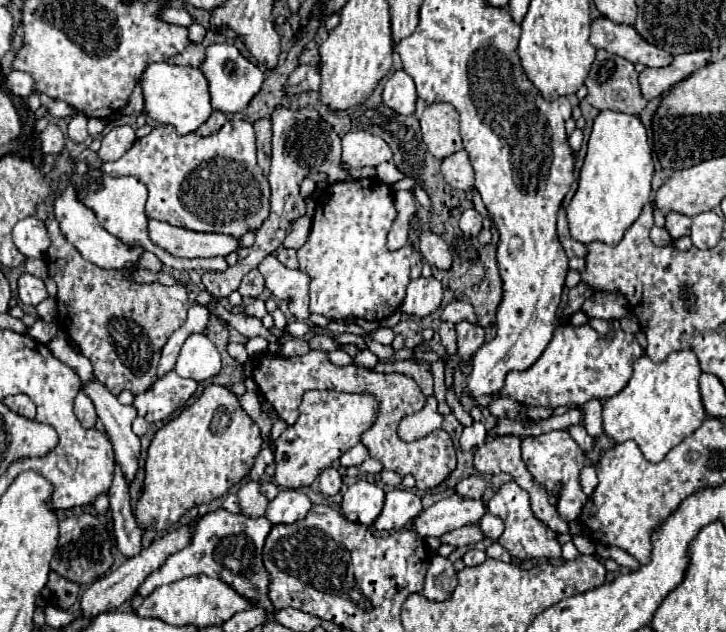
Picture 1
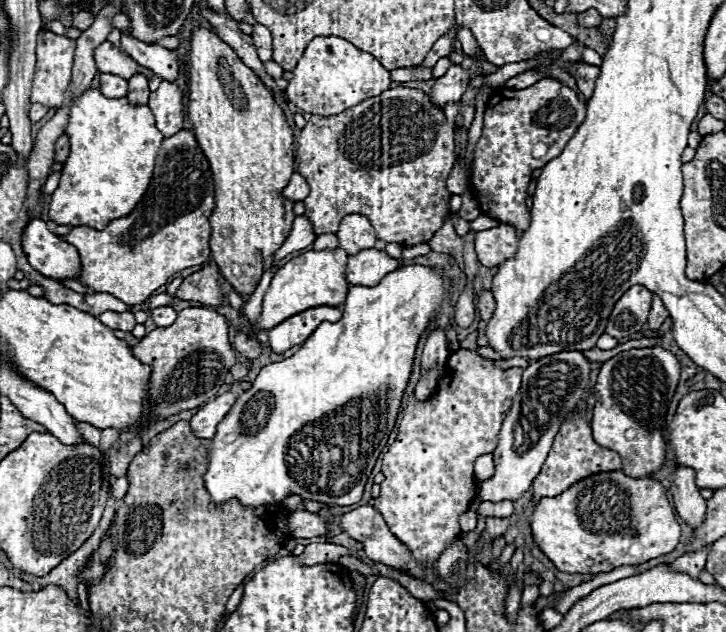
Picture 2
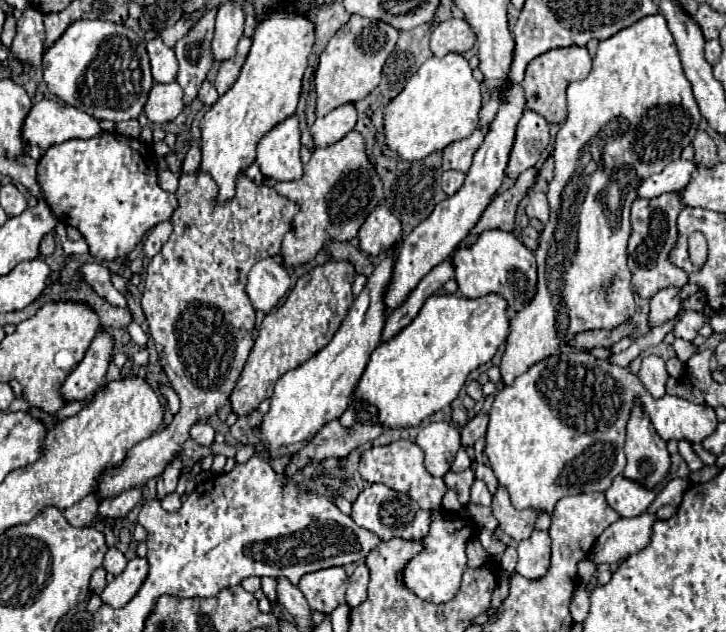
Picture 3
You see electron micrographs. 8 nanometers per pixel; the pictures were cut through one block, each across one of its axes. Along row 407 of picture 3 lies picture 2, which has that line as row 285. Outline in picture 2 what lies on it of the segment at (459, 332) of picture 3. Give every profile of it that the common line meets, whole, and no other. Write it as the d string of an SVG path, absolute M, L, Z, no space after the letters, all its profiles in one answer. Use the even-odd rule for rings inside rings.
M422 264L400 266L394 272L388 272L376 286L350 286L346 302L344 302L342 318L336 324L322 322L312 332L312 336L300 346L300 350L294 356L290 356L282 362L274 362L274 364L264 366L260 370L260 374L256 376L256 380L252 382L252 388L246 390L236 400L232 412L228 412L228 416L218 424L216 440L212 440L212 450L210 450L210 466L204 476L204 484L206 484L206 490L210 492L212 500L216 504L222 504L224 500L238 498L244 506L258 508L264 504L280 504L286 500L288 494L300 494L304 500L316 500L316 502L324 502L328 506L358 504L362 500L362 490L364 490L364 484L374 468L374 462L378 460L382 448L388 444L388 436L390 436L394 422L396 422L396 416L400 412L402 396L408 386L408 378L412 374L412 362L414 362L418 338L428 328L428 324L436 318L436 314L440 314L440 308L446 300L446 292L448 290L446 290L442 272L438 272L436 268L430 268L430 266L422 266Z

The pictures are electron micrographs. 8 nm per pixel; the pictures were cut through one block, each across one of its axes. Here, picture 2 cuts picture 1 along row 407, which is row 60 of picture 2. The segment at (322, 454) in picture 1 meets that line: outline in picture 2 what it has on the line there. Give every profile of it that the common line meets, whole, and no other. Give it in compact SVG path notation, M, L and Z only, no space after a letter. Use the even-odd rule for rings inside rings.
M328 36L314 38L294 68L294 80L288 84L288 100L294 102L302 112L318 116L336 116L344 110L380 96L384 90L390 90L390 72L370 54L360 52L356 46L344 38Z

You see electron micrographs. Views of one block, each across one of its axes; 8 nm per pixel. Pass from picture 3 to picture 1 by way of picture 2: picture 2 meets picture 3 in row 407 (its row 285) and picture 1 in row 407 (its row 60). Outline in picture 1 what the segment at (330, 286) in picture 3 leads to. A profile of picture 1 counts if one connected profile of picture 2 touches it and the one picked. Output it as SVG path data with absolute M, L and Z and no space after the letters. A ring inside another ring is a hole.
M206 386L192 406L156 432L148 448L142 498L136 506L138 520L146 522L148 530L162 532L190 508L224 496L250 472L260 448L260 428L242 410L238 396L226 386Z

